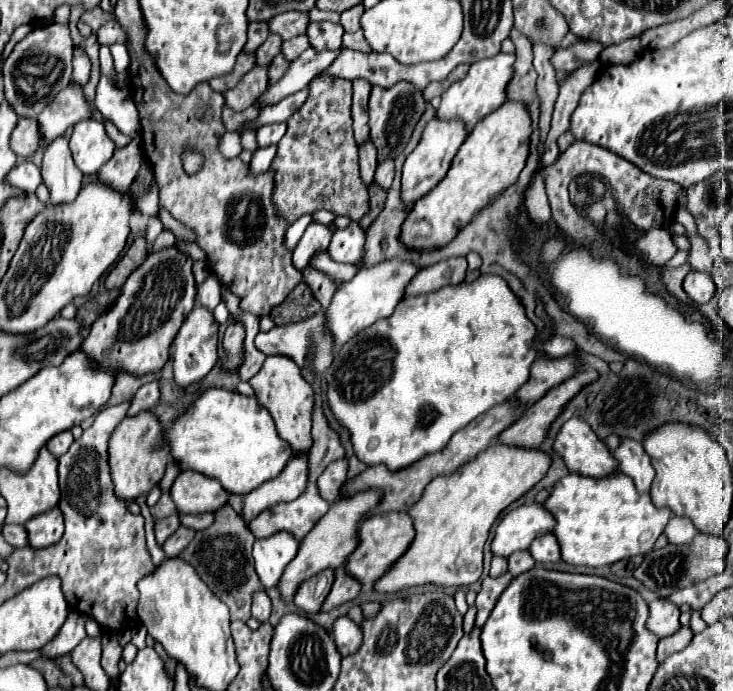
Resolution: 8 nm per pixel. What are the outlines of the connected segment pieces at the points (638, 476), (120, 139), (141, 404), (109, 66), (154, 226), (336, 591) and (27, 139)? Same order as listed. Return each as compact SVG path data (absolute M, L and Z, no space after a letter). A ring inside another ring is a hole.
M622 439L622 445L614 451L614 457L620 461L620 471L634 479L638 493L648 493L654 481L654 467L642 443L632 439Z
M104 121L104 129L106 129L108 137L116 143L116 147L124 147L124 145L128 145L128 143L130 143L130 137L128 137L128 135L124 135L124 133L120 133L120 131L114 127L114 123L112 123L112 121Z
M154 381L154 383L146 383L144 387L134 395L127 416L134 416L136 413L140 413L140 411L146 409L148 405L154 407L154 405L156 405L156 395L158 395L158 399L160 399L160 391L154 391L154 389L158 389L158 383L156 383L156 381ZM148 399L150 399L150 403L148 403Z
M100 47L100 69L104 75L108 75L110 79L114 79L114 61L112 61L112 55L110 55L110 49L108 47Z
M152 217L152 219L148 221L148 233L146 233L146 241L148 241L148 245L154 243L154 239L158 237L158 233L160 233L162 229L164 229L164 227L162 227L162 221L160 221L158 217Z
M342 565L336 569L336 579L334 579L330 595L326 597L326 601L322 605L322 611L330 611L330 609L334 609L346 601L352 601L358 593L360 593L360 583Z
M20 119L10 137L12 151L20 159L28 159L34 155L34 151L38 149L40 143L42 143L42 137L38 131L38 123L34 119Z

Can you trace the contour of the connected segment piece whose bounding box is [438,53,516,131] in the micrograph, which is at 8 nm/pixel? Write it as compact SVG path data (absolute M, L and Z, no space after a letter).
M498 53L492 59L482 59L482 61L472 63L468 75L462 81L456 81L454 85L450 85L448 91L444 91L442 103L438 107L438 115L442 119L460 117L466 123L466 129L472 131L472 127L480 119L490 115L494 109L498 109L506 101L506 87L510 79L514 77L514 59L516 59L514 55Z

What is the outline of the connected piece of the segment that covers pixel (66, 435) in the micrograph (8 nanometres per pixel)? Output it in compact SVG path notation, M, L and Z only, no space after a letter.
M62 431L62 433L54 435L54 437L46 443L46 447L48 447L48 451L50 451L52 455L60 457L60 455L64 455L64 453L68 451L68 447L72 445L72 441L74 441L72 433L70 433L70 431Z

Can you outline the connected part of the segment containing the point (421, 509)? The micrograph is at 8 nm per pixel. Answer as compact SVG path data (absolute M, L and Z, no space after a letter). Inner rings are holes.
M492 443L486 451L478 453L472 461L460 465L452 475L436 477L424 491L422 499L410 509L410 515L416 523L416 537L410 545L410 549L396 561L396 565L376 581L376 591L394 593L400 589L416 587L416 585L440 585L440 587L468 587L476 583L482 575L482 549L488 539L490 527L498 519L498 515L514 503L518 497L522 497L526 491L530 491L550 469L550 455L540 449L526 449L526 447L514 447L504 443Z

